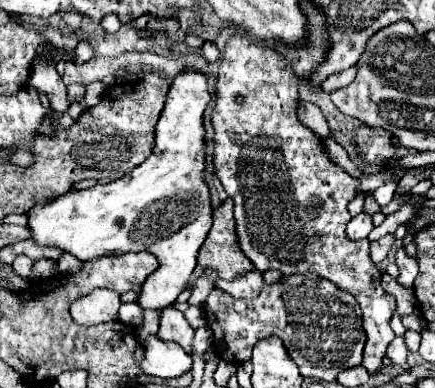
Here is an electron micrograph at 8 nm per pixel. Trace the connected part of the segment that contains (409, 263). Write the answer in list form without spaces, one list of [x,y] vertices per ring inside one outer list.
[[[403,250],[397,252],[397,266],[399,266],[399,278],[397,282],[411,288],[413,280],[417,276],[417,260],[415,258],[407,258]]]

